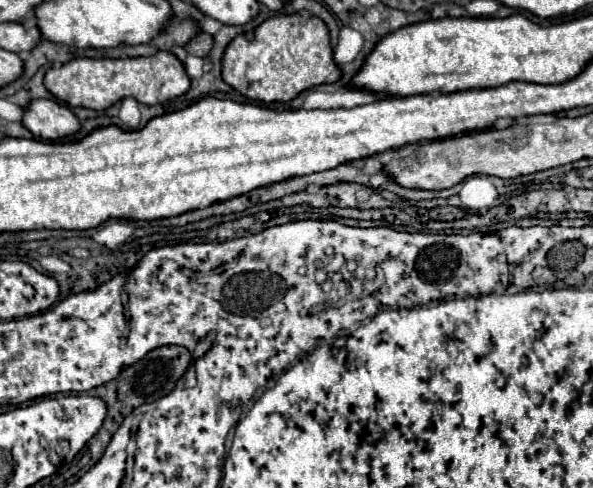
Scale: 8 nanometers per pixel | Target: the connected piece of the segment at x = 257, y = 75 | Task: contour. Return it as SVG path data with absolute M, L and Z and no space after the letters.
M279 13L275 17L269 17L259 27L253 29L251 41L243 33L237 35L223 53L221 73L223 73L223 81L229 83L235 91L239 91L251 101L265 101L265 103L291 101L309 87L315 87L321 83L335 83L341 77L339 67L333 63L333 49L331 49L327 25L315 15L311 15L309 19L303 19L299 13L291 13L291 15Z

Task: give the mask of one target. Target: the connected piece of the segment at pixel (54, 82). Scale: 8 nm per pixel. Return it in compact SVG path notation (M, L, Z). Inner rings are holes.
M157 51L151 57L131 57L131 59L87 59L75 57L63 65L51 67L43 83L49 93L69 107L87 109L107 109L121 101L123 97L133 97L143 105L155 105L183 95L189 89L189 77L183 63L169 51Z

